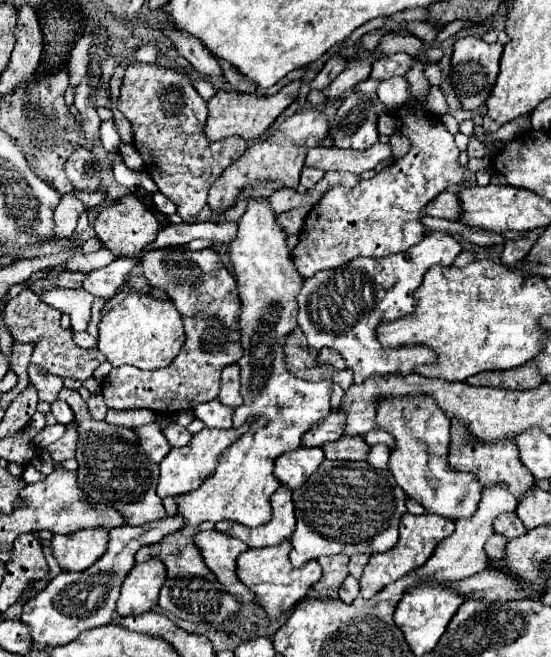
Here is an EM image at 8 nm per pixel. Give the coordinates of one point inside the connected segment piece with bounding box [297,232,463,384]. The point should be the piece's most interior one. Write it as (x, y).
(342, 308)

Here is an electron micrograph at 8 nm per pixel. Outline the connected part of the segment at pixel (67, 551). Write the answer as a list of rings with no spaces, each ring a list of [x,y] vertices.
[[[75,530],[73,534],[57,534],[51,540],[51,550],[61,570],[85,570],[93,566],[107,550],[109,530]]]

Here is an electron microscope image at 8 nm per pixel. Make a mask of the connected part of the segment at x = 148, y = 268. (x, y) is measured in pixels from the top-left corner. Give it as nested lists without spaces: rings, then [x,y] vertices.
[[[185,246],[175,248],[161,248],[145,254],[141,258],[143,264],[143,276],[149,280],[151,286],[161,288],[177,310],[181,310],[181,316],[185,318],[185,346],[179,352],[179,356],[161,370],[137,370],[135,366],[117,366],[109,372],[109,376],[103,382],[103,396],[105,404],[115,410],[127,410],[127,408],[149,408],[153,412],[173,412],[173,410],[193,410],[201,402],[209,402],[217,398],[219,384],[221,384],[221,370],[227,364],[235,364],[243,350],[239,342],[239,296],[237,296],[237,282],[233,282],[233,276],[225,268],[219,254],[211,248],[205,250],[187,250]]]

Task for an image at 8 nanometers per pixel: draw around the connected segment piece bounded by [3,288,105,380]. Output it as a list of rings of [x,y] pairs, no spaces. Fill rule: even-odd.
[[[23,288],[19,292],[19,296],[15,296],[13,300],[9,300],[5,304],[3,316],[5,316],[5,322],[7,322],[15,342],[33,344],[31,362],[35,366],[41,366],[43,370],[49,370],[49,374],[57,374],[61,378],[71,376],[71,378],[85,380],[105,360],[105,356],[97,350],[79,348],[73,340],[73,330],[71,328],[61,328],[61,324],[59,324],[61,312],[57,308],[45,304],[43,300],[39,300],[29,288]]]

